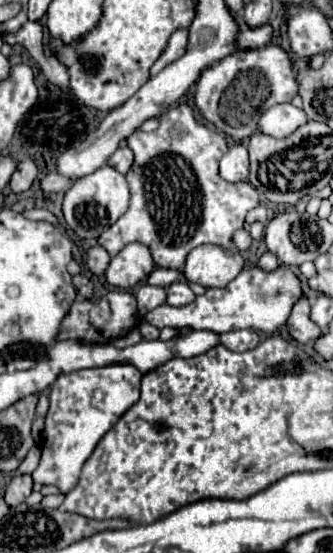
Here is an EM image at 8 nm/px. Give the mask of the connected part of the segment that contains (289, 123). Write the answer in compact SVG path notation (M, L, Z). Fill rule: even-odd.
M280 103L270 109L266 109L258 119L258 129L264 135L282 139L286 135L292 135L302 123L306 123L306 113L292 103Z

